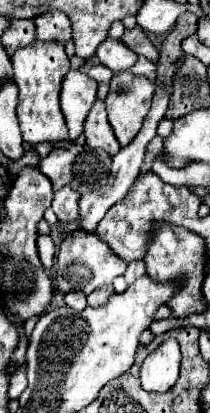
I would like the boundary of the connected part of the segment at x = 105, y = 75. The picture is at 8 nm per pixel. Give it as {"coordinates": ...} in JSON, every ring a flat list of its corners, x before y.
{"coordinates":[[96,63,96,65,92,65,92,69,88,71,88,75,98,81,98,97,104,99,108,95,108,83,110,83,110,79,112,79,114,73,108,67,104,67,102,63]]}

